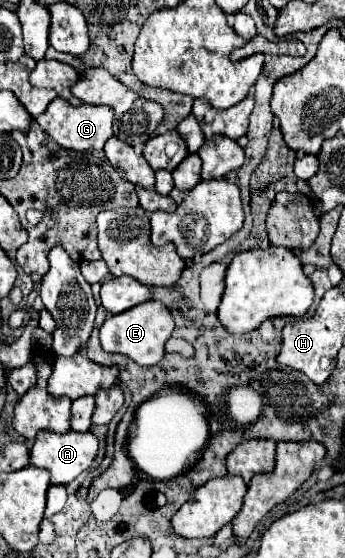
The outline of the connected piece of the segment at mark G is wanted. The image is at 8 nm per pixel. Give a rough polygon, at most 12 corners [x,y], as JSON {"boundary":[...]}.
{"boundary":[[55,98],[37,118],[67,150],[103,150],[113,108]]}

